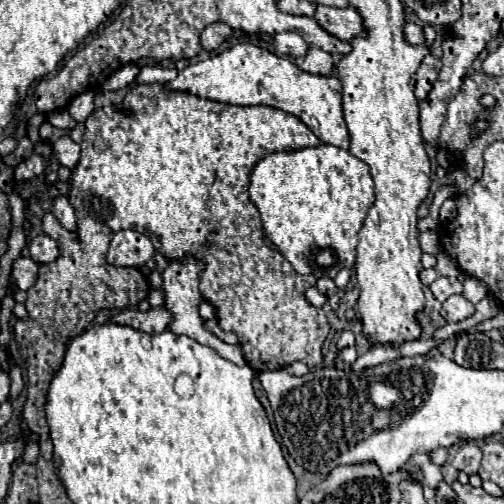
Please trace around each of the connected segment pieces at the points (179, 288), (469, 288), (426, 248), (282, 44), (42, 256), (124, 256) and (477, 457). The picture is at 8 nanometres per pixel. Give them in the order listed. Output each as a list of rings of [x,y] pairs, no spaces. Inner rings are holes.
[[[182,260],[180,264],[176,262],[170,262],[170,266],[164,270],[162,274],[164,278],[164,284],[162,284],[162,292],[164,292],[164,308],[172,314],[172,322],[168,324],[168,330],[174,332],[174,334],[186,334],[190,338],[194,338],[196,342],[204,344],[204,346],[210,346],[214,348],[220,356],[224,356],[226,360],[238,364],[238,366],[244,366],[246,360],[244,360],[244,354],[240,350],[240,346],[230,346],[222,340],[218,340],[214,334],[210,334],[204,326],[202,326],[202,318],[198,314],[198,306],[202,302],[202,296],[198,292],[198,278],[200,278],[200,262],[198,260]]]
[[[466,276],[462,296],[468,298],[472,304],[476,304],[476,302],[480,302],[482,298],[488,296],[488,288],[486,288],[486,284],[484,284],[482,280],[476,280],[476,278],[472,278],[472,276]]]
[[[426,231],[421,233],[419,242],[423,253],[428,253],[437,256],[442,250],[442,245],[440,244],[439,236],[434,231]]]
[[[282,32],[274,36],[274,50],[280,56],[302,56],[308,50],[308,44],[296,32]]]
[[[38,234],[36,238],[30,240],[28,244],[28,250],[30,250],[30,258],[36,262],[36,264],[48,264],[48,262],[54,262],[58,258],[58,244],[46,236],[46,234]]]
[[[120,230],[114,234],[106,260],[112,266],[144,266],[156,254],[148,236],[136,230]]]
[[[468,442],[468,444],[462,444],[460,446],[460,450],[458,450],[452,466],[458,472],[466,472],[470,476],[470,474],[476,474],[478,472],[480,460],[482,460],[482,450],[474,442]]]

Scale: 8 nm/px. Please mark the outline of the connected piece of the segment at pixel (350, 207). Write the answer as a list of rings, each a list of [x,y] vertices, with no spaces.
[[[320,144],[316,148],[274,152],[274,154],[268,154],[264,160],[260,160],[250,174],[250,200],[256,204],[256,208],[262,216],[262,224],[264,224],[264,232],[266,232],[268,240],[282,252],[282,256],[292,264],[292,268],[298,274],[314,274],[316,278],[320,278],[320,276],[334,278],[342,268],[350,268],[350,270],[354,268],[358,230],[362,228],[362,222],[364,222],[364,216],[366,216],[368,208],[374,204],[374,188],[372,188],[372,176],[368,172],[368,166],[362,160],[356,160],[348,150],[342,150],[342,148],[336,148],[336,146],[330,146],[330,144]]]

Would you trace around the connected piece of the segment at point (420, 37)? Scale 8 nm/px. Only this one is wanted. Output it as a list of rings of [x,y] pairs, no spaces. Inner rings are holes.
[[[406,22],[406,24],[404,24],[404,38],[406,38],[406,42],[412,44],[412,46],[424,44],[424,40],[426,40],[422,26],[418,26],[418,24],[414,24],[414,22]]]

